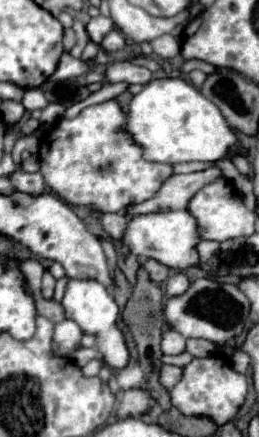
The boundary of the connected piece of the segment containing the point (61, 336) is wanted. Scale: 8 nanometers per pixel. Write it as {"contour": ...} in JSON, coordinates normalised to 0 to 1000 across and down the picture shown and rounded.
{"contour":[[[278,732],[224,737],[201,773],[201,810],[232,819],[278,819],[278,805],[293,801],[309,773],[317,773],[317,755]]]}

